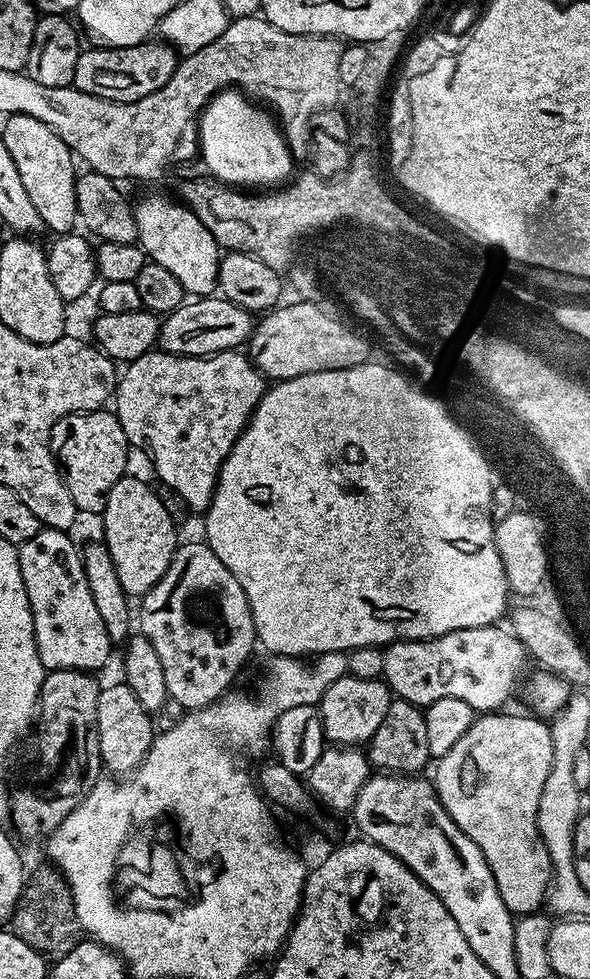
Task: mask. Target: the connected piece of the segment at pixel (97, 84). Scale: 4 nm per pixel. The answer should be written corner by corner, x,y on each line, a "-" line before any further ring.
167,42
152,43
140,43
132,48
85,47
74,66
72,84
86,94
123,104
146,98
146,94
154,94
159,88
166,86
166,82
170,82
178,63
178,53

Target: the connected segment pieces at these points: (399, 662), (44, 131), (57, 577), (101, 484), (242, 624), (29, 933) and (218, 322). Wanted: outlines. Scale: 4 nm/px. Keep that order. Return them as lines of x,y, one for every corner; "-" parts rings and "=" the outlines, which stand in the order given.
499,623
470,626
466,630
454,630
429,640
395,640
384,648
382,679
392,689
395,699
410,702
421,710
438,702
438,698
462,698
462,702
470,702
477,714
487,714
503,709
504,703
515,692
517,695
518,685
526,672
524,660
526,653
522,642
518,642
518,638
507,627
=
9,115
5,120
8,121
4,124
2,138
6,142
6,150
10,150
14,166
18,166
22,186
26,186
26,194
30,194
30,202
34,202
34,210
38,210
45,229
56,236
75,233
79,217
78,203
75,202
78,169
66,142
62,142
46,122
38,122
38,118
=
41,527
30,542
19,545
15,553
20,567
20,582
30,598
32,621
34,622
34,642
38,658
45,670
82,670
95,673
108,660
114,651
112,640
102,626
102,618
94,607
94,598
90,595
90,582
86,582
86,570
81,549
71,540
68,532
59,532
53,528
=
115,411
72,412
56,423
52,431
52,453
60,468
62,482
66,482
70,498
74,498
77,513
103,513
114,482
126,475
127,468
124,467
128,464
128,452
130,445
=
207,543
184,544
177,547
166,574
153,586
138,604
138,628
158,650
162,671
166,677
166,690
171,703
181,704
184,710
195,710
215,704
233,687
232,679
248,660
252,647
257,647
256,627
242,586
222,566
220,559
208,548
=
53,867
40,869
25,883
23,893
12,912
11,931
26,942
34,951
42,953
46,958
57,960
64,957
77,944
82,929
77,922
73,906
72,890
=
219,294
192,298
161,319
158,348
159,351
169,352
172,356
215,356
217,352
231,352
247,345
253,327
253,313
247,312
242,306
234,306
234,302

